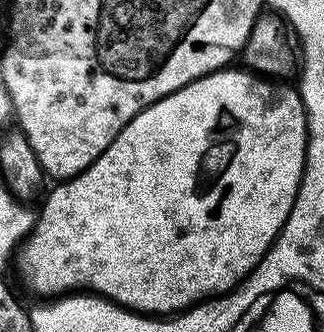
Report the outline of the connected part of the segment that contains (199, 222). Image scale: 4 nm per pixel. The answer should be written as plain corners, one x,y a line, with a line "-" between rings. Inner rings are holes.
224,68
214,70
211,74
207,74
203,78
198,78
196,82
190,82
187,86
182,86
177,92
173,92
169,96
157,100
149,108
145,108
136,118
129,120
126,128
115,137
113,144
109,144
109,148
105,148
105,152
93,165
85,168
73,178
60,181
56,185
59,187
51,195
48,193
42,199
42,202
44,201
43,211
38,211
35,225
31,228
31,233
27,235
25,241
17,250
19,270
23,273
23,278
27,281
27,286
33,293
47,294
43,296
63,296
68,292
94,292
104,298
110,298
111,301
119,303
120,306
126,306
128,310
134,310
148,316
171,316
176,312
182,312
204,300
210,299
212,296
222,296
234,290
255,269
256,264
271,250
271,245
275,242
275,237
283,231
283,225
293,208
295,197
299,191
299,185
303,179
303,165
307,162
307,110
303,106
303,95
299,93
294,85
280,84
278,81
268,80
266,77
260,76
246,68
235,69

